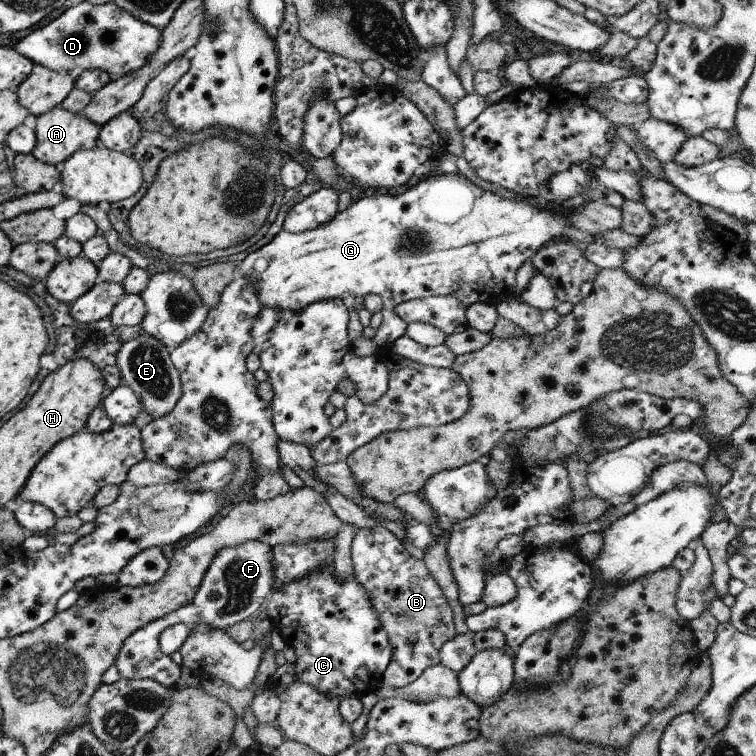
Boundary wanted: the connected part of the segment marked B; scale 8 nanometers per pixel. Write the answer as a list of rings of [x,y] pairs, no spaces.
[[[378,523],[370,530],[359,529],[350,543],[352,576],[359,587],[368,595],[369,603],[376,613],[380,628],[385,632],[392,647],[389,665],[382,675],[381,685],[388,688],[402,688],[413,683],[428,667],[439,665],[438,651],[441,646],[456,635],[453,614],[441,588],[425,569],[422,560],[415,560],[405,550],[402,542]]]

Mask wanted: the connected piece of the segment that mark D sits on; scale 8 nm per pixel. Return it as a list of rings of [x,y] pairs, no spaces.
[[[82,1],[75,7],[67,8],[49,24],[35,28],[11,48],[33,65],[54,72],[75,75],[83,70],[97,69],[115,79],[127,77],[127,74],[145,67],[159,49],[161,40],[162,32],[159,29],[133,19],[110,3],[93,5]]]

